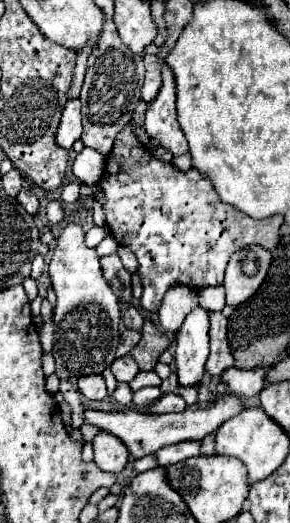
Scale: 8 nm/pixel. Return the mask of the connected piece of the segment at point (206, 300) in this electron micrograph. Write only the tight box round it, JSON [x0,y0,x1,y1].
[199,286,225,310]

